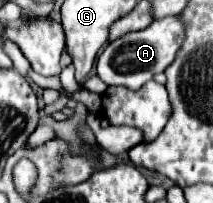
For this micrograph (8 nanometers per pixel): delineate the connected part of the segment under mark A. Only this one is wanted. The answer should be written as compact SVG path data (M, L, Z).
M177 16L153 20L153 24L147 30L129 32L107 44L107 48L97 58L97 76L109 86L127 86L131 90L137 90L175 60L175 54L183 46L183 40L185 28Z

